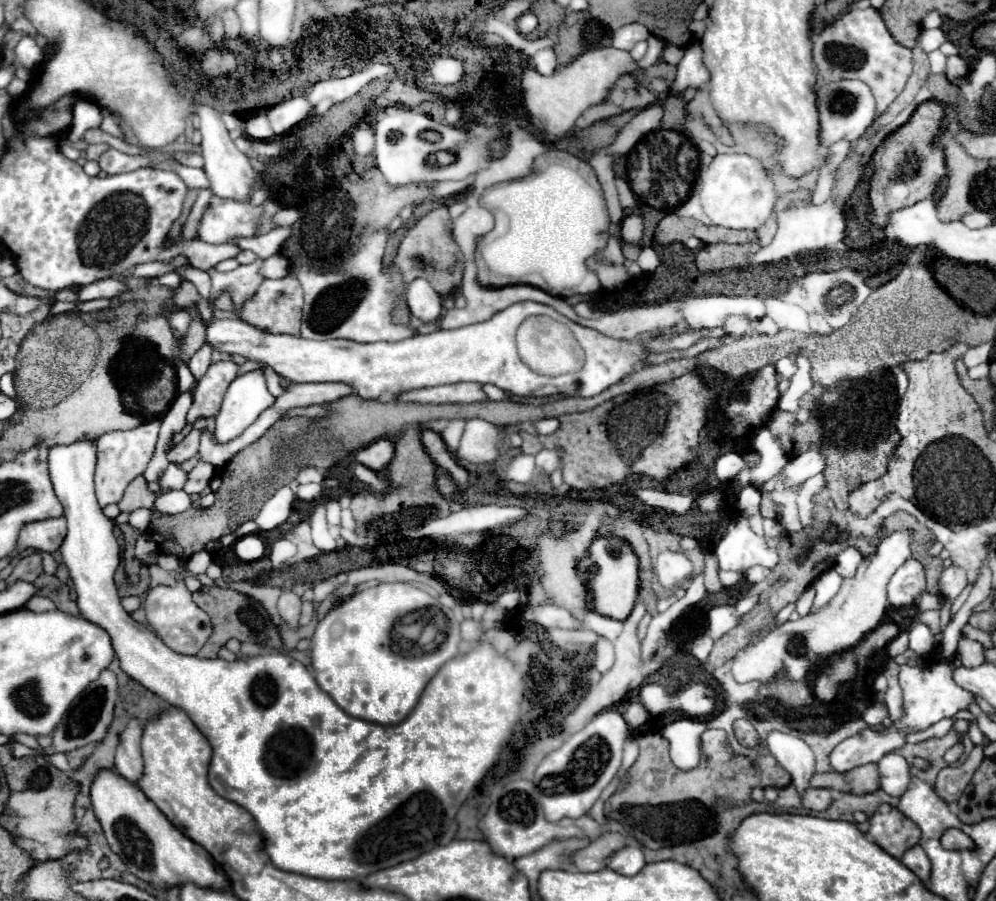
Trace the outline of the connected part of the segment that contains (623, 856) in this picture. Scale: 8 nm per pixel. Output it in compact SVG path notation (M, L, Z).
M622 847L616 851L608 863L610 869L622 873L622 875L636 875L646 865L644 853L640 847Z

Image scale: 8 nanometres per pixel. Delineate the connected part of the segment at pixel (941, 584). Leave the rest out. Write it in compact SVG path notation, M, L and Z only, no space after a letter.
M950 565L948 569L942 571L940 579L938 579L938 593L946 599L956 599L966 587L966 573L964 569Z

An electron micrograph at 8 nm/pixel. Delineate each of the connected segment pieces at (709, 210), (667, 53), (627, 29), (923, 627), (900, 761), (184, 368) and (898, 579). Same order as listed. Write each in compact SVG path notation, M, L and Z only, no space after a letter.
M720 153L712 163L698 173L700 203L712 225L728 229L758 229L772 215L776 205L774 183L764 171L762 163L750 155L726 155Z
M670 45L670 47L666 47L666 49L662 51L660 59L662 59L662 61L666 61L666 63L672 63L672 65L678 65L678 61L682 59L682 55L684 55L684 47Z
M630 23L630 25L624 25L624 27L620 27L618 31L614 31L612 47L630 51L638 41L648 39L648 37L650 37L650 31L648 31L644 25L640 25L640 23Z
M916 623L910 629L910 649L916 655L926 655L932 651L932 631L926 623Z
M888 753L878 761L878 771L880 771L880 787L892 795L900 797L904 795L906 787L910 785L910 767L906 759L898 753Z
M176 359L176 371L178 371L178 391L186 391L196 383L196 377L190 373L188 365L182 359Z
M908 559L888 583L888 607L904 609L916 603L916 599L926 591L924 565L918 559Z

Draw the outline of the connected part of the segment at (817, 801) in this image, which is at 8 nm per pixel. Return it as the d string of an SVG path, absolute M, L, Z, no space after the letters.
M808 787L800 799L802 799L802 805L804 805L806 809L824 811L824 809L828 809L828 805L832 803L832 799L834 799L836 795L838 795L838 793L834 793L832 789L812 789L812 787Z

